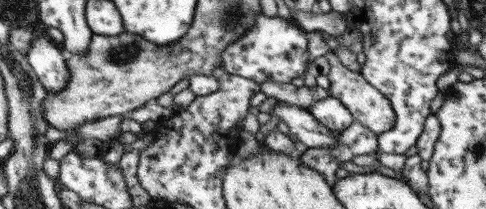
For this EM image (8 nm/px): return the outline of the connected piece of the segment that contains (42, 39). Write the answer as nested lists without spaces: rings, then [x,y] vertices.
[[[39,34],[31,41],[25,60],[47,93],[57,93],[67,86],[69,72],[64,61],[65,55],[47,34]]]

